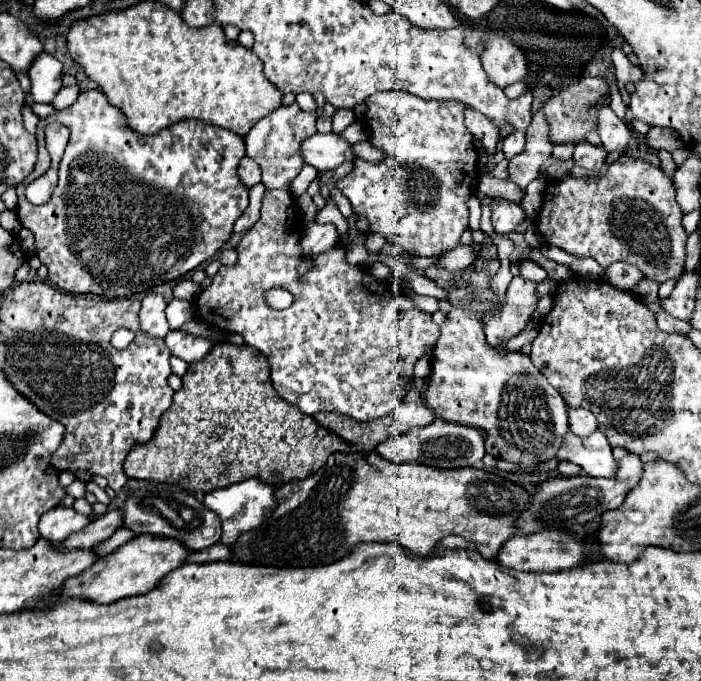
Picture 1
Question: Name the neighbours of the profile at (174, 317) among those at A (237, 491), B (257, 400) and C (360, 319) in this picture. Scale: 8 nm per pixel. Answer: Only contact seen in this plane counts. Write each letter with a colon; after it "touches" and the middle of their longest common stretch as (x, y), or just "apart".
A: apart
B: apart
C: touches (194, 309)

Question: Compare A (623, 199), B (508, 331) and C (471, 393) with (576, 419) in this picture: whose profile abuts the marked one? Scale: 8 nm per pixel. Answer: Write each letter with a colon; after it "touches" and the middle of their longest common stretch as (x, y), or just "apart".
A: apart
B: apart
C: touches (568, 420)

